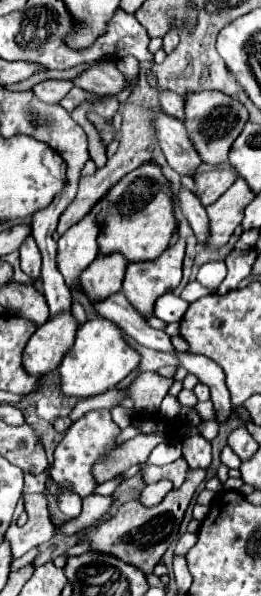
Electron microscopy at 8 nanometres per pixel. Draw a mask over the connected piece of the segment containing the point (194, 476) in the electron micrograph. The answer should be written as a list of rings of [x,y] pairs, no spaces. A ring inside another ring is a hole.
[[[199,468],[187,470],[187,480],[183,482],[183,486],[179,490],[171,490],[155,508],[147,508],[145,504],[139,504],[139,500],[131,500],[127,504],[123,504],[119,508],[119,512],[101,522],[95,530],[91,530],[85,540],[91,542],[91,550],[99,550],[99,552],[107,552],[113,554],[137,568],[141,568],[145,574],[151,574],[153,566],[161,560],[163,552],[171,546],[171,542],[175,542],[177,532],[179,532],[179,524],[183,520],[183,514],[197,490],[197,486],[205,480],[207,470]]]

